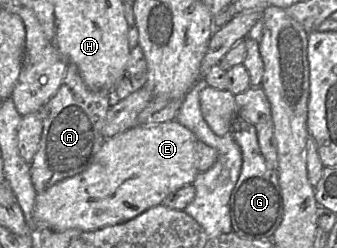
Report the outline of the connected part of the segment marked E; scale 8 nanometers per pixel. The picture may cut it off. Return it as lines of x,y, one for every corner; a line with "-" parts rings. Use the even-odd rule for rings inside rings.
175,120
136,125
105,139
83,172
36,194
32,229
94,231
137,217
161,204
169,194
193,183
199,173
196,166
197,141
189,129

